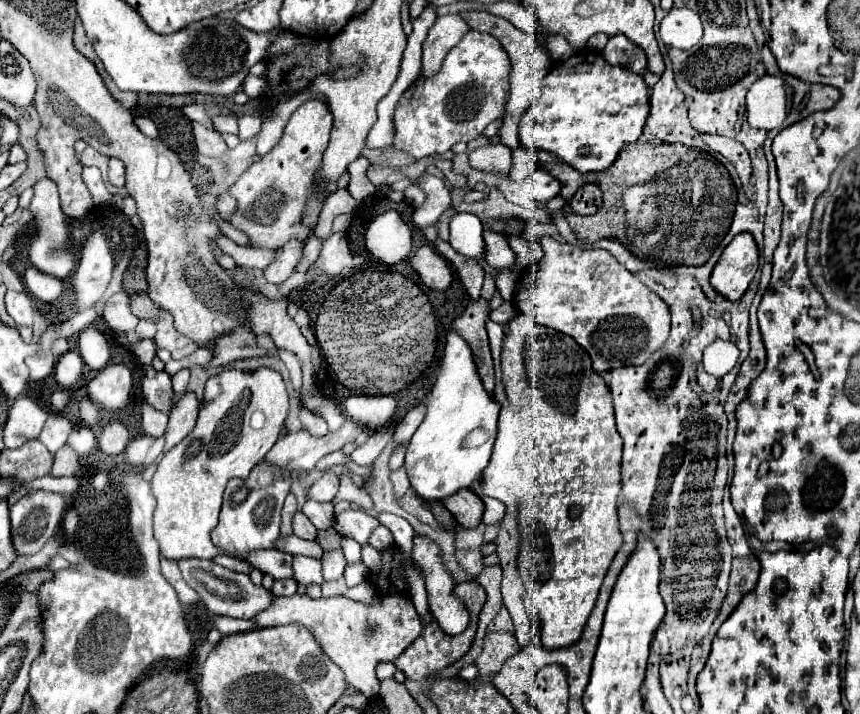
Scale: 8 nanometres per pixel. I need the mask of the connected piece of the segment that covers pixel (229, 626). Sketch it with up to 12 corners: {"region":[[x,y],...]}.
{"region":[[214,616],[222,634],[258,628],[256,620],[232,620]]}

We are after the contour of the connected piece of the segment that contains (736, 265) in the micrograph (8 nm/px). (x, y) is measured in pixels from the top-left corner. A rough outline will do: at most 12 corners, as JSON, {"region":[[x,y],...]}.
{"region":[[740,232],[718,258],[712,288],[740,300],[758,270],[758,248]]}

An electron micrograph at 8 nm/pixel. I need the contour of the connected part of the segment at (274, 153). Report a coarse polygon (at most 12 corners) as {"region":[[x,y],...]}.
{"region":[[308,100],[230,188],[254,248],[304,242],[332,114]]}

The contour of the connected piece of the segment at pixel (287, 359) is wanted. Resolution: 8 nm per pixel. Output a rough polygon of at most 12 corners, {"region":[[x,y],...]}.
{"region":[[280,350],[278,356],[290,370],[290,380],[300,394],[302,388],[302,364],[288,352]]}

